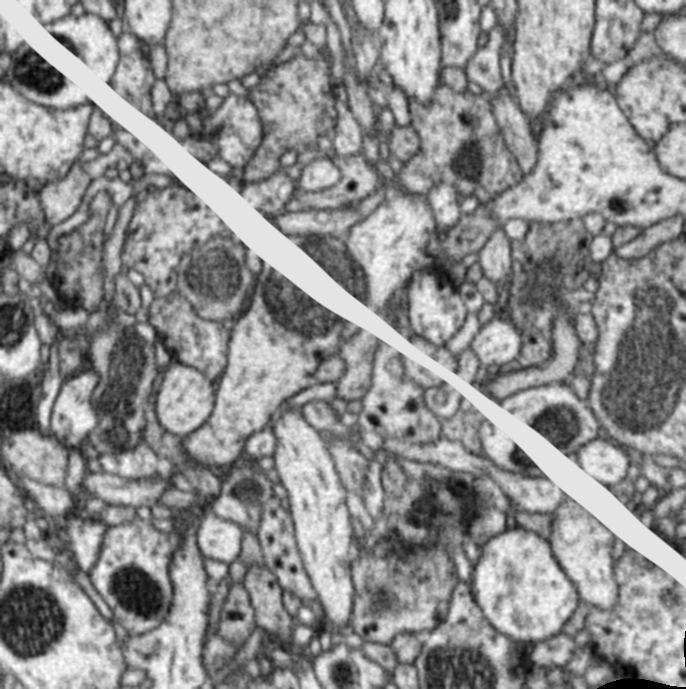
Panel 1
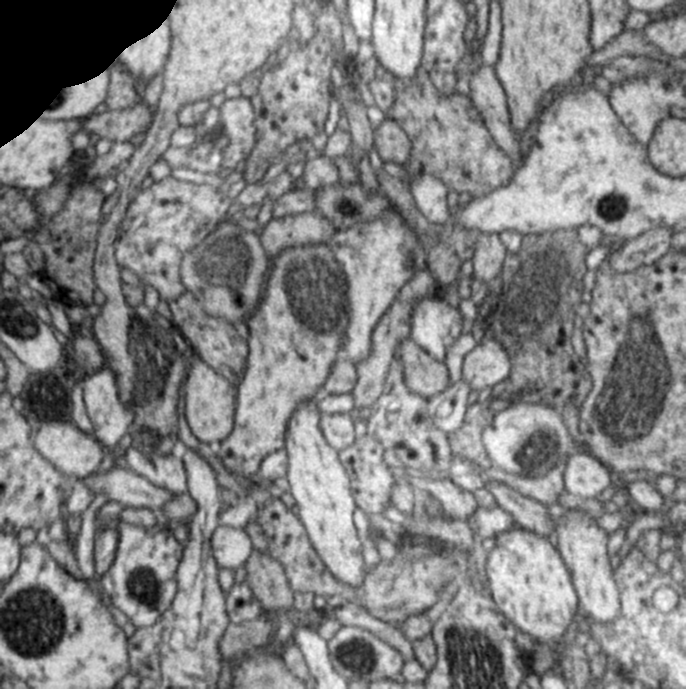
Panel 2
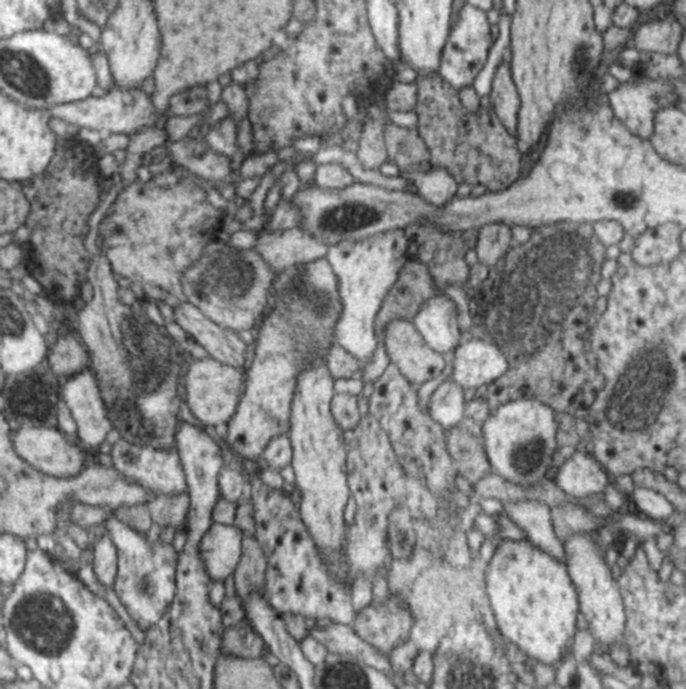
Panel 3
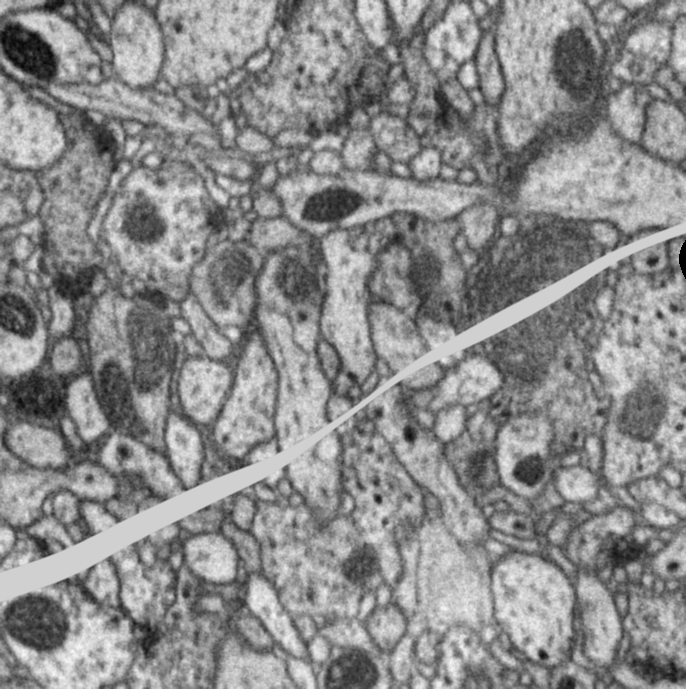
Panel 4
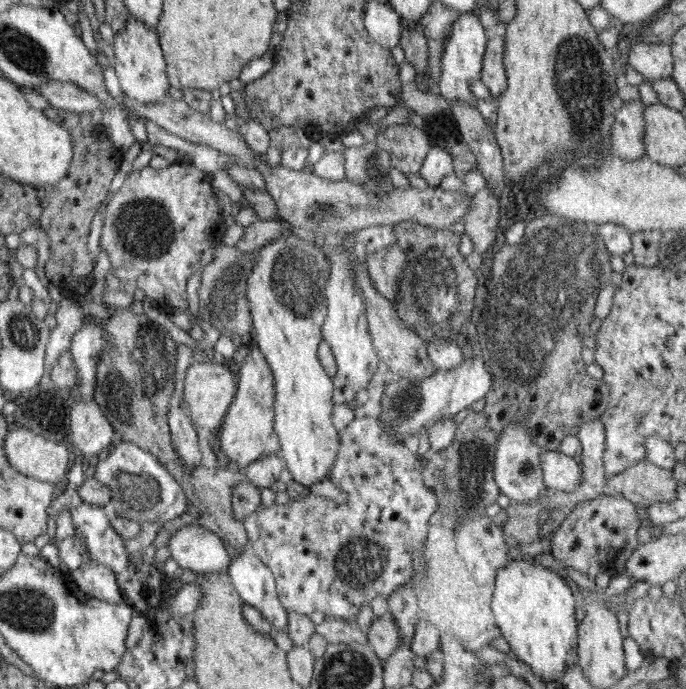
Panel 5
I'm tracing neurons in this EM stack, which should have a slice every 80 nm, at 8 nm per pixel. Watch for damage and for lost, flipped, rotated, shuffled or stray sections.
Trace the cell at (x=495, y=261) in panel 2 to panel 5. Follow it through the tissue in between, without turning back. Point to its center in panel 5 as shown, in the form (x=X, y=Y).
(x=482, y=222)

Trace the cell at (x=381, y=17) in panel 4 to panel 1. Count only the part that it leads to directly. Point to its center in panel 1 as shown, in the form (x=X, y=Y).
(x=370, y=10)

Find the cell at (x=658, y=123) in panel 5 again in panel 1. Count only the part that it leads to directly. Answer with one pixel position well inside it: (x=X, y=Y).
(x=685, y=150)

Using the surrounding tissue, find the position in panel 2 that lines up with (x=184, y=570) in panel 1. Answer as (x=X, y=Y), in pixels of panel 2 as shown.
(x=196, y=571)

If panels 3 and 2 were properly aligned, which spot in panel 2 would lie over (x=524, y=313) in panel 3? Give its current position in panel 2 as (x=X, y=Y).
(x=519, y=322)

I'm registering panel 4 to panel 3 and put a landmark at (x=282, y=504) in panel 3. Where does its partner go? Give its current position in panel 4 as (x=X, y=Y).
(x=279, y=512)

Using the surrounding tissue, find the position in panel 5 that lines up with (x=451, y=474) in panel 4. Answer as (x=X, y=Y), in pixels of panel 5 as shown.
(x=450, y=473)

